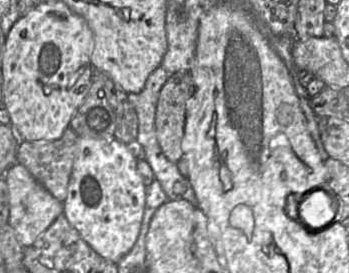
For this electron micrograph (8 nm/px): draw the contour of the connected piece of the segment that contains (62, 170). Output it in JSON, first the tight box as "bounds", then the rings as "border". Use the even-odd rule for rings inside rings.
{"bounds":[17,127,79,202],"border":[[[68,127],[61,138],[48,140],[23,141],[17,150],[17,163],[25,166],[32,176],[42,184],[58,201],[64,202],[73,170],[79,136]]]}

